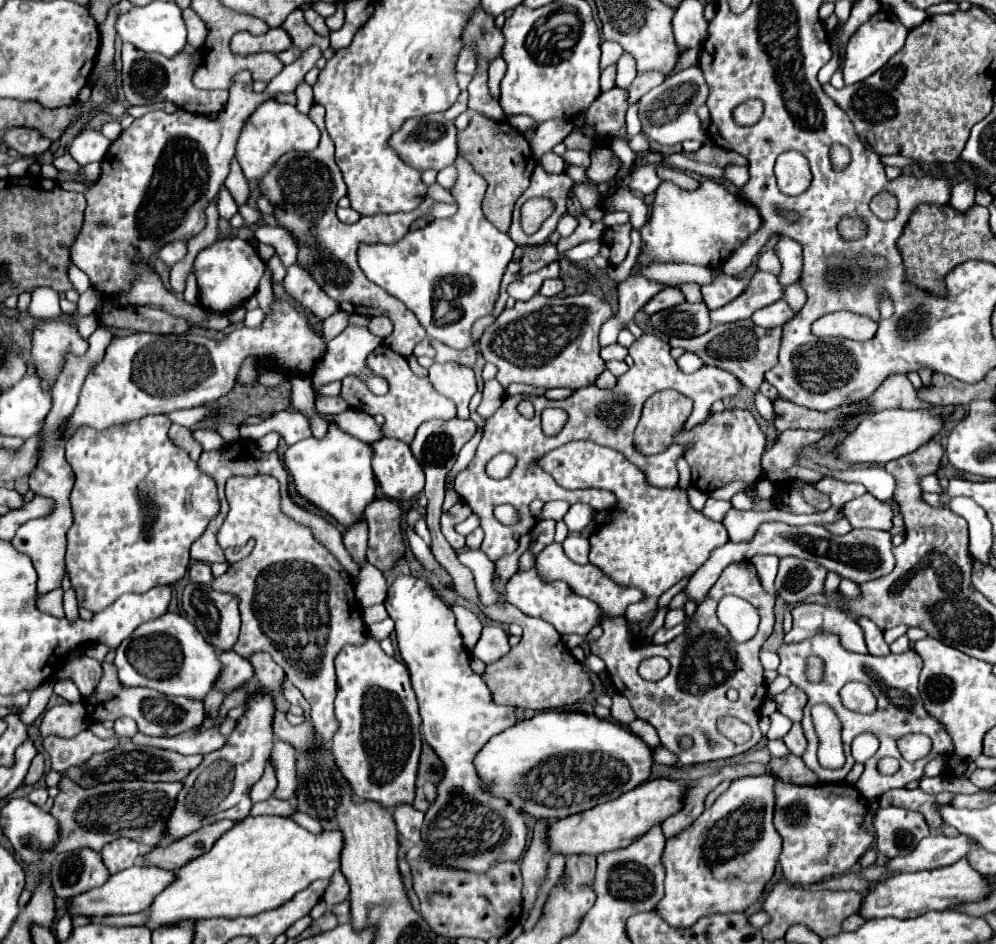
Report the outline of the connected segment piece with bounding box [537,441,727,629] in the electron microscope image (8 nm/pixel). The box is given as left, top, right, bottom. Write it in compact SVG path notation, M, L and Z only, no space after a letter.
M573 441L545 453L537 463L565 489L597 487L615 493L617 503L609 511L611 521L601 523L589 537L589 561L617 583L643 591L643 601L631 604L625 613L629 621L643 623L643 629L655 617L657 599L683 577L693 575L693 571L707 561L709 553L727 541L725 527L697 513L689 505L683 489L659 489L649 485L645 473L615 449L593 441Z

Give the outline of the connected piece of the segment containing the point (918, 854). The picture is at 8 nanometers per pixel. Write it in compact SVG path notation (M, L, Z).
M931 835L925 837L909 855L905 857L897 857L897 859L889 859L885 867L889 867L891 871L907 871L907 873L915 873L915 871L923 871L923 869L935 869L935 867L945 867L951 865L959 859L963 859L969 853L971 841L965 835L959 837L945 837L945 835Z

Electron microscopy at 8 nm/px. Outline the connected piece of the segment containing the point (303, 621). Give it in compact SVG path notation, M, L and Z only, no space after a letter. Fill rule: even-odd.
M269 475L231 477L225 485L229 513L217 533L217 543L239 545L255 539L253 551L229 565L227 573L213 581L213 589L231 593L239 599L241 633L233 651L249 657L253 651L269 651L277 665L283 667L289 681L303 693L311 705L311 723L323 741L331 741L337 731L333 699L337 693L333 659L347 643L365 639L361 605L355 599L349 573L317 543L309 529L285 517L279 509L279 485ZM315 641L325 641L319 669L311 673Z

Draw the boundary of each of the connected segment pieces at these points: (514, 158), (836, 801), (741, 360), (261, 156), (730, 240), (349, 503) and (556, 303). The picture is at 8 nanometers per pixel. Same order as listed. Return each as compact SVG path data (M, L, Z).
M475 113L467 125L467 129L459 131L457 135L459 155L465 157L473 169L487 181L487 193L483 199L483 213L485 217L499 229L507 231L511 221L511 211L515 201L521 197L521 193L529 187L529 177L537 165L533 151L529 149L527 139L509 123L501 121L489 121L489 117Z
M775 772L772 776L775 777L776 795L773 823L783 837L783 853L779 863L783 867L785 879L789 883L809 887L825 877L849 871L873 841L873 835L861 829L867 801L861 797L861 793L857 793L855 785L831 783L831 789L825 789L823 785L801 787L783 783Z
M745 319L729 325L715 325L705 335L691 337L691 339L670 337L669 344L672 348L685 349L687 353L699 355L705 365L715 365L723 371L733 373L745 387L757 391L759 385L763 383L765 373L777 365L781 331L783 331L781 327L773 327L773 329L755 327L751 319Z
M275 99L263 101L243 123L241 133L237 137L235 145L235 157L243 169L245 179L257 183L271 167L277 157L281 157L287 151L313 151L319 145L319 129L317 125L307 117L301 115L293 105L279 103Z
M713 179L699 181L699 187L693 191L679 189L675 183L663 181L655 191L655 201L651 209L651 219L641 229L641 255L637 259L637 265L651 265L651 263L689 263L699 267L717 269L721 267L731 253L735 253L747 239L761 227L761 215L759 211L741 201L739 195L731 193L723 183L717 183Z
M335 425L323 439L309 437L287 447L283 455L285 469L293 477L295 491L317 509L331 515L343 527L351 527L363 519L365 507L375 499L375 475L371 471L371 449L367 443L343 433Z
M581 293L575 297L543 297L535 295L529 301L517 301L511 309L503 309L497 321L487 327L479 339L479 353L487 363L493 363L499 373L497 381L503 389L511 383L527 383L537 387L567 387L581 389L593 385L605 371L605 361L599 357L599 329L613 315L611 305L593 293Z

